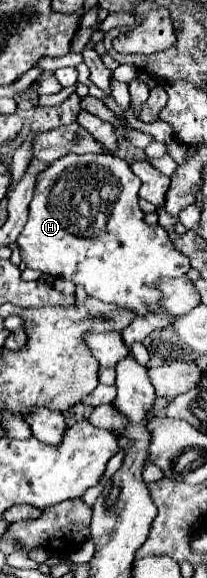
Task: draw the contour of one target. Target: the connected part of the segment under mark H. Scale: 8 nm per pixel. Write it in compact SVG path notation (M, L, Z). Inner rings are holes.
M65 155L51 163L39 173L35 195L29 205L29 219L17 239L27 267L53 277L61 275L75 285L83 285L91 297L127 307L137 315L161 313L155 307L159 301L155 281L161 277L181 277L191 265L187 257L175 251L161 225L147 225L143 221L143 211L137 203L139 187L139 177L129 169L129 163L115 155Z

